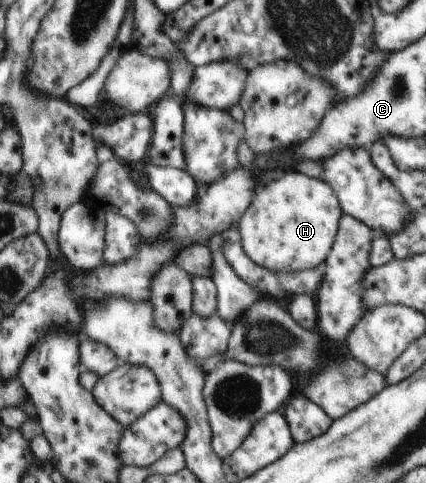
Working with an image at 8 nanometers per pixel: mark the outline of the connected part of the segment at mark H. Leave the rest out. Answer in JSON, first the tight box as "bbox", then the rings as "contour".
{"bbox":[237,169,343,272],"contour":[[[289,169],[270,185],[256,189],[237,229],[244,253],[255,264],[274,272],[311,270],[322,267],[329,256],[343,215],[326,182]]]}

